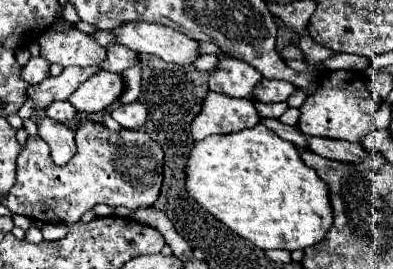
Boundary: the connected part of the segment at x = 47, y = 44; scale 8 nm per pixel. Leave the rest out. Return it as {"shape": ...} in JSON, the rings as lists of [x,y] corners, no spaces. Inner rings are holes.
{"shape":[[[47,31],[39,37],[39,47],[41,57],[63,67],[97,65],[105,59],[105,47],[83,31]]]}

